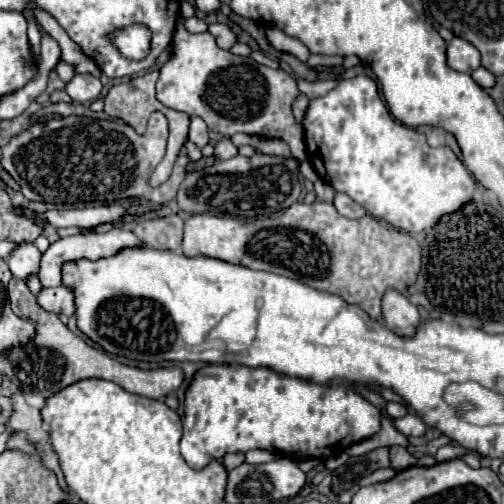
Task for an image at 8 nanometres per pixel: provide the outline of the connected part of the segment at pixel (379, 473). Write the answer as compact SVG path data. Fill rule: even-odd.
M382 468L382 470L376 470L372 472L372 476L366 476L364 480L360 480L360 486L368 486L368 484L376 484L376 482L384 482L384 480L390 480L396 472L392 468Z

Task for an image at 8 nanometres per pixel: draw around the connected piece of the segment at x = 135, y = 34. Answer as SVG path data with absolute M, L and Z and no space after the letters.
M134 24L132 28L124 28L116 34L112 34L112 42L130 60L140 60L148 54L150 32L142 24Z

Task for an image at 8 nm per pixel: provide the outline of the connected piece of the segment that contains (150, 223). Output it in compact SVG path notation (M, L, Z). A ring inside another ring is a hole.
M170 214L152 220L138 220L134 226L134 234L146 246L164 248L172 252L180 252L182 230L184 230L184 218L180 214Z

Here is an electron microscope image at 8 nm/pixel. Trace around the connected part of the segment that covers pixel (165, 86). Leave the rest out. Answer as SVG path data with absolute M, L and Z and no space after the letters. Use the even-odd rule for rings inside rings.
M182 16L179 17L170 44L170 58L160 68L156 82L156 98L164 106L188 116L200 116L212 132L228 138L236 132L260 138L282 138L290 144L296 160L306 160L304 126L296 122L292 114L292 104L298 96L296 80L284 70L272 70L252 58L234 56L218 48L210 32L190 34L184 28Z

